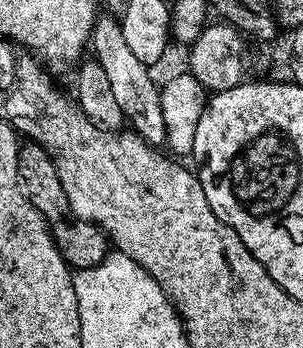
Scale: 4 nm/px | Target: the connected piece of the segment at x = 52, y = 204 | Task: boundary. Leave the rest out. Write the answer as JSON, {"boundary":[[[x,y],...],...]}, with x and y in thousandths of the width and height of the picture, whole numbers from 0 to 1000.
{"boundary":[[[106,408],[73,411],[63,422],[63,511],[102,592],[116,592],[116,603],[129,603],[129,615],[142,615],[142,626],[162,641],[175,693],[231,773],[327,764],[327,753],[340,753],[340,741],[366,718],[366,693],[323,644],[261,632],[234,603],[234,580],[221,580],[221,557],[208,557],[208,523],[195,523],[182,466],[162,451],[155,431]]]}

